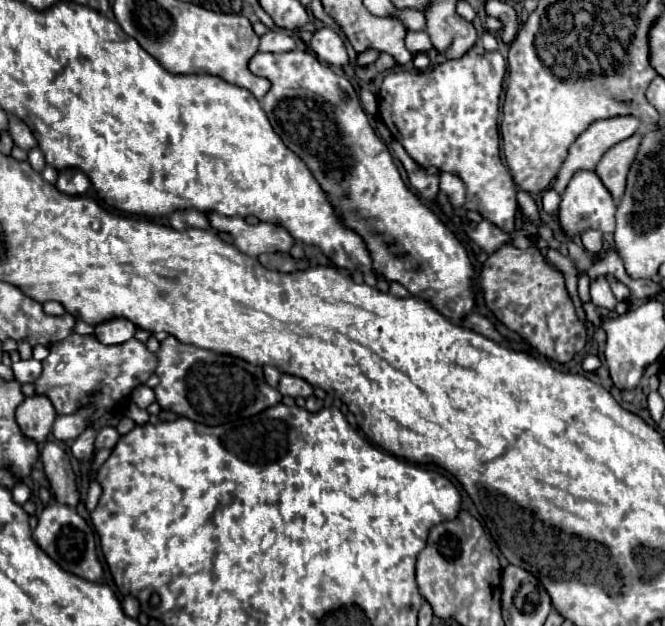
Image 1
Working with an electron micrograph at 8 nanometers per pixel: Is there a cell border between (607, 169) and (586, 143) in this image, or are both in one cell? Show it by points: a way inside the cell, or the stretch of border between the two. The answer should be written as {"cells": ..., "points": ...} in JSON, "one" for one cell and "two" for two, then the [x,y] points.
{"cells":"two","points":[[595,170],[599,160],[601,160],[609,148],[615,147],[615,144],[634,136],[635,132],[641,130]]}

